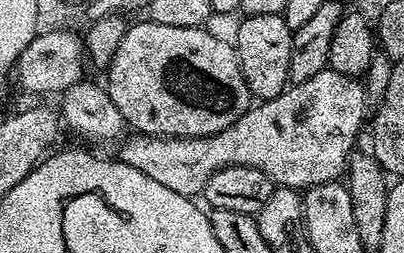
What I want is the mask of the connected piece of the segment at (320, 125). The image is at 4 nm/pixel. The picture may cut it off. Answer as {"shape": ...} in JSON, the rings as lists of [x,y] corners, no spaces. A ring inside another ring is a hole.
{"shape":[[[328,68],[317,72],[317,76],[309,80],[288,85],[287,89],[281,92],[281,96],[252,105],[238,120],[229,124],[229,128],[213,136],[157,138],[153,134],[135,132],[130,135],[132,138],[127,136],[122,139],[123,147],[120,148],[117,158],[125,165],[137,168],[137,172],[145,172],[149,180],[157,180],[157,184],[165,184],[165,188],[186,198],[202,195],[209,176],[230,166],[261,168],[261,172],[265,172],[265,176],[269,176],[276,187],[287,186],[291,190],[303,192],[309,186],[337,182],[346,175],[347,160],[356,149],[355,137],[362,126],[364,129],[368,118],[369,103],[364,83],[358,78],[350,78]]]}

